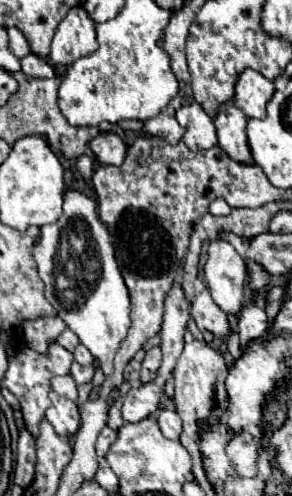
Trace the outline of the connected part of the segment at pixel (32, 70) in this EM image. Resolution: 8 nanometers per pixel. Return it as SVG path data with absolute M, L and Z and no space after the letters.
M27 54L25 58L21 58L21 70L27 74L27 76L53 76L55 70L47 64L47 60L39 58L37 54Z

